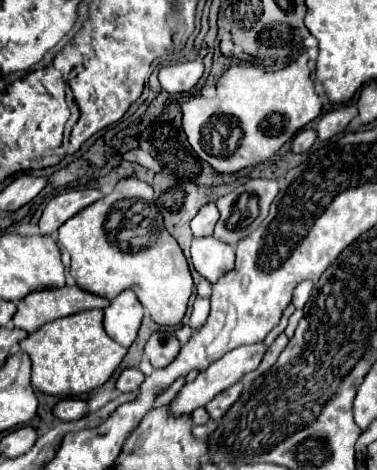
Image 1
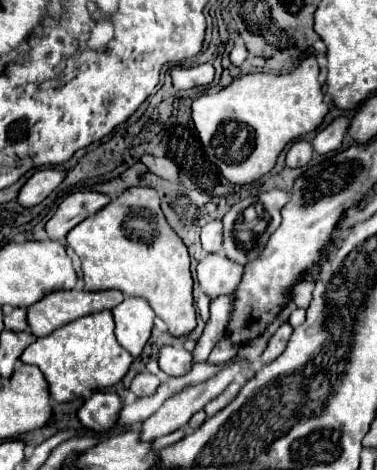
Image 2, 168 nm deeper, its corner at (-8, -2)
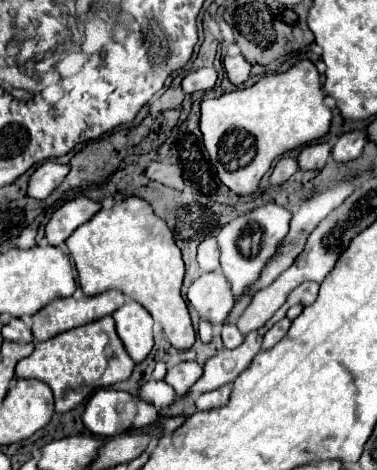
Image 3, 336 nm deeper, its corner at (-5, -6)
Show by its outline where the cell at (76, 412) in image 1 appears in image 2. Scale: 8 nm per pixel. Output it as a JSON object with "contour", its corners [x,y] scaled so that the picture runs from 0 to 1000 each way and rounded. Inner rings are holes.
{"contour":[[[249,834],[239,851],[207,872],[212,898],[249,919],[286,919],[308,911],[308,894],[324,868],[324,847],[302,834]]]}

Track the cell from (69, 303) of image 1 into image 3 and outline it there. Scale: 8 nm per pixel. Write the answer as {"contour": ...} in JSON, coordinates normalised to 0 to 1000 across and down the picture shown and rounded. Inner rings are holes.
{"contour":[[[284,617],[257,630],[199,634],[151,634],[88,668],[82,706],[98,728],[130,723],[135,715],[252,685],[257,677],[300,668],[332,647],[332,630],[310,617]]]}

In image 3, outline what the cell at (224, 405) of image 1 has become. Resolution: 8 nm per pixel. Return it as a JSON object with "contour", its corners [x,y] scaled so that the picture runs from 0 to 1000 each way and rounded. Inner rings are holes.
{"contour":[[[586,821],[565,834],[544,834],[523,847],[523,872],[565,872],[565,868],[586,868],[607,855],[607,843],[613,843],[613,821]]]}

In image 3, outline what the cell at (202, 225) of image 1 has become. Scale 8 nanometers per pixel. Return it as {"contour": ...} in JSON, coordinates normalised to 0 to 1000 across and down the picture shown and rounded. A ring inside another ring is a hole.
{"contour":[[[549,502],[528,519],[523,557],[528,557],[528,566],[533,566],[538,579],[565,579],[565,574],[581,570],[581,523],[576,523],[570,502]]]}

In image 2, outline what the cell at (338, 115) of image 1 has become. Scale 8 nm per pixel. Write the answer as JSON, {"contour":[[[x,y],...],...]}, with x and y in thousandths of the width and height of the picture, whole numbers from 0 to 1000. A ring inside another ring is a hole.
{"contour":[[[891,251],[875,268],[849,277],[838,294],[828,298],[828,315],[838,328],[870,328],[881,319],[897,319],[907,306],[907,294],[918,285],[923,255],[918,251]]]}

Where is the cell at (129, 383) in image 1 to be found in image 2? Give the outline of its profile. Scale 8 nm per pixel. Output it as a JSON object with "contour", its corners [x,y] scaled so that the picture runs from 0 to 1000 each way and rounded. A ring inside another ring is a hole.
{"contour":[[[371,791],[350,817],[345,817],[345,830],[361,838],[361,843],[403,843],[403,834],[414,834],[414,826],[424,821],[424,809],[419,800],[398,796],[398,791]]]}

